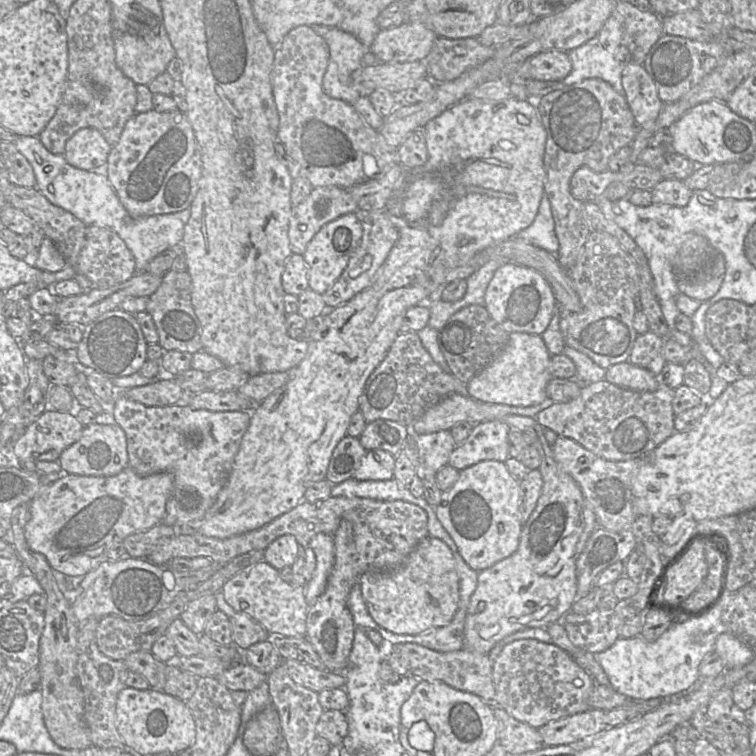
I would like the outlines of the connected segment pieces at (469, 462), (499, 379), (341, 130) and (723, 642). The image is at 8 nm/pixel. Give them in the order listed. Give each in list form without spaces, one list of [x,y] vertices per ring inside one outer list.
[[[500,420],[475,424],[466,440],[456,445],[448,465],[461,471],[485,460],[505,462],[508,454],[508,434],[511,428]]]
[[[515,332],[509,333],[507,344],[500,354],[465,385],[467,396],[487,403],[530,407],[541,404],[548,397],[546,387],[549,373],[549,353],[541,335]]]
[[[300,25],[290,30],[275,48],[271,74],[273,96],[279,114],[279,127],[275,150],[286,165],[293,179],[306,178],[314,188],[334,186],[350,189],[377,176],[364,172],[363,161],[371,155],[382,174],[390,166],[399,163],[398,148],[388,145],[379,131],[370,127],[353,105],[328,96],[323,90],[323,77],[330,59],[330,50],[323,37],[311,26]]]
[[[730,632],[717,637],[714,651],[723,660],[726,669],[744,667],[754,660],[752,648]]]

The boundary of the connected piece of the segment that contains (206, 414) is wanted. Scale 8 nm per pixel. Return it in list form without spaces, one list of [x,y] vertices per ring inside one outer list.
[[[115,395],[113,417],[126,436],[128,467],[140,476],[157,473],[173,476],[173,491],[161,523],[181,528],[201,519],[228,482],[251,414],[248,411],[194,410],[176,404],[145,406],[123,395]]]

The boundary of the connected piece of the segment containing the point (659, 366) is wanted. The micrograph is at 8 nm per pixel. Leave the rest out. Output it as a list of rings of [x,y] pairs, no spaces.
[[[650,330],[638,335],[628,361],[660,376],[667,363],[664,358],[665,339]]]

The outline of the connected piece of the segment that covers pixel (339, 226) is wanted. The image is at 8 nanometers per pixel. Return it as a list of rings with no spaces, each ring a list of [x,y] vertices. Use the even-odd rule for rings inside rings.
[[[345,214],[324,225],[312,238],[302,254],[308,267],[309,289],[323,295],[338,280],[359,244],[363,233],[361,214]]]

